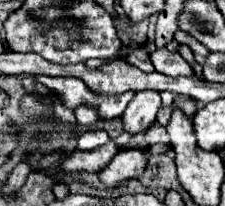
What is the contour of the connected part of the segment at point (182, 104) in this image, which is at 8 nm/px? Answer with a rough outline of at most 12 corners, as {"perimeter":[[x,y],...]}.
{"perimeter":[[177,96],[179,106],[187,116],[193,116],[201,104],[191,102],[187,96]]}

